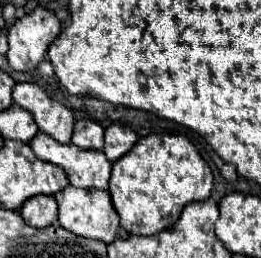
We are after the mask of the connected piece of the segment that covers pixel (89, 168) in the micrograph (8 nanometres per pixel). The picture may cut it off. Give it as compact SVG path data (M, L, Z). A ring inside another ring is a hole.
M42 132L32 138L30 146L40 160L62 166L72 186L108 190L112 164L104 158L104 152L84 150L74 144L60 144Z

